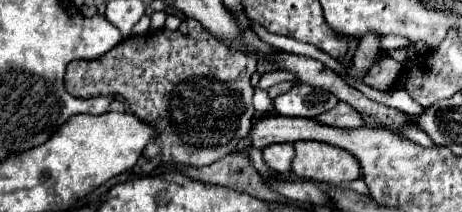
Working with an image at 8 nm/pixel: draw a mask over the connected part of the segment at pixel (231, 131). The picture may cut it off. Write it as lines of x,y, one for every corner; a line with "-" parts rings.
187,19
189,25
189,35
181,35
179,31
169,31
169,29
157,29
155,33
143,33
143,35
131,35
127,39
123,39
119,45
115,45
111,51
107,51
103,57
93,59
93,61
71,61
67,65
67,73
65,73
65,89
73,95
73,97
93,97
93,95
121,95
125,97
125,101
129,103
133,115
141,121
145,121
147,125
151,125
157,133
155,141
149,141
149,145
145,147
143,155
139,157
137,165
131,169
131,173
135,175
149,175
153,167
157,167
159,163
181,163
181,165
191,165
191,167
205,167
215,163
217,159
231,155
239,143
243,143
243,139
247,137
247,133
251,131
251,123
253,123
253,87
251,87
251,75
255,73
255,65
257,65
257,57
253,53
241,51
241,49
233,49
229,45
225,45
221,39
217,39
215,35
211,35
197,19

